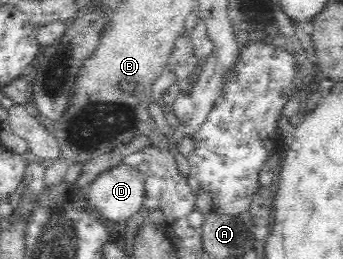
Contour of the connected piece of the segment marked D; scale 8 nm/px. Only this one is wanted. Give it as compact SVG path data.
M121 161L106 171L99 173L90 183L87 204L100 217L108 221L124 221L138 214L143 207L146 178L138 168L126 165Z

